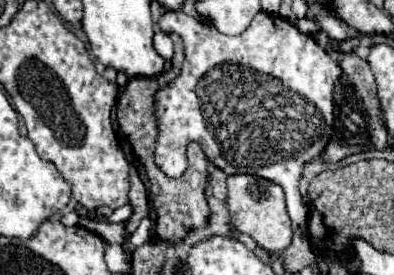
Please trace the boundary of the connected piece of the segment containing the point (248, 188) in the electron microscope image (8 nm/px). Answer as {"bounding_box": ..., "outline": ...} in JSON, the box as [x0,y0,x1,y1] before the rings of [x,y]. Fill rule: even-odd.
{"bounding_box":[228,175,292,253],"outline":[[[230,175],[228,177],[228,211],[236,229],[252,235],[252,239],[266,251],[280,253],[292,241],[292,223],[284,203],[284,191],[280,185],[254,177],[254,175]]]}

